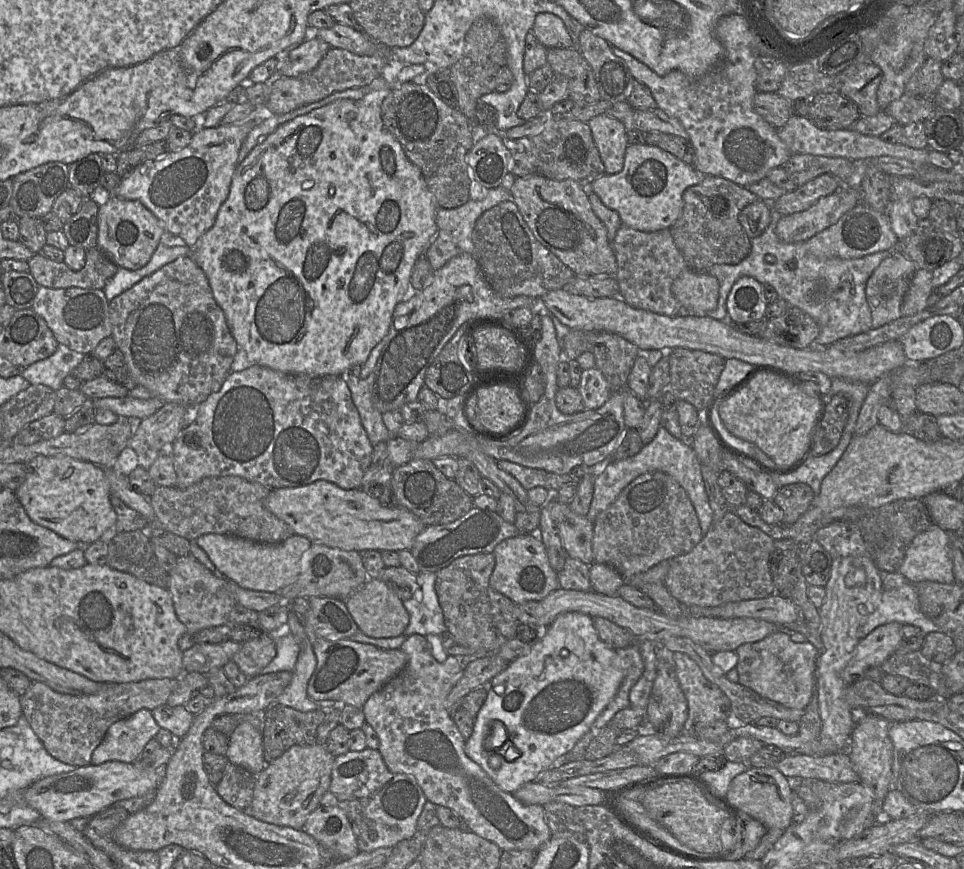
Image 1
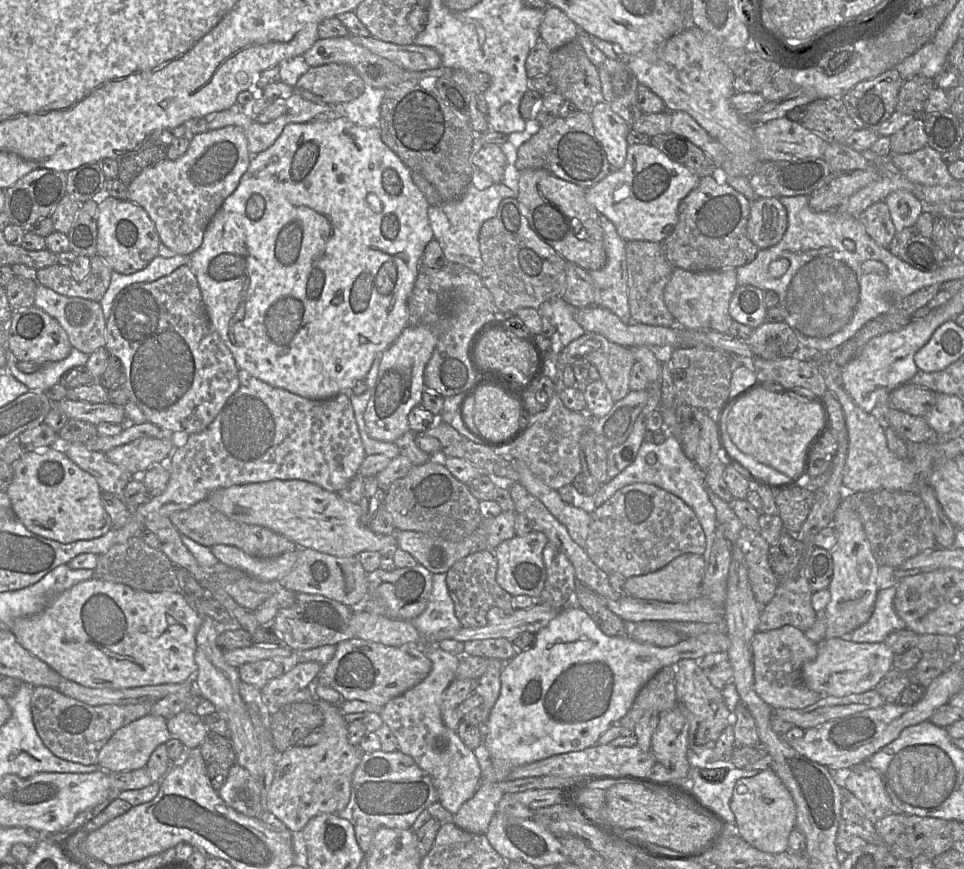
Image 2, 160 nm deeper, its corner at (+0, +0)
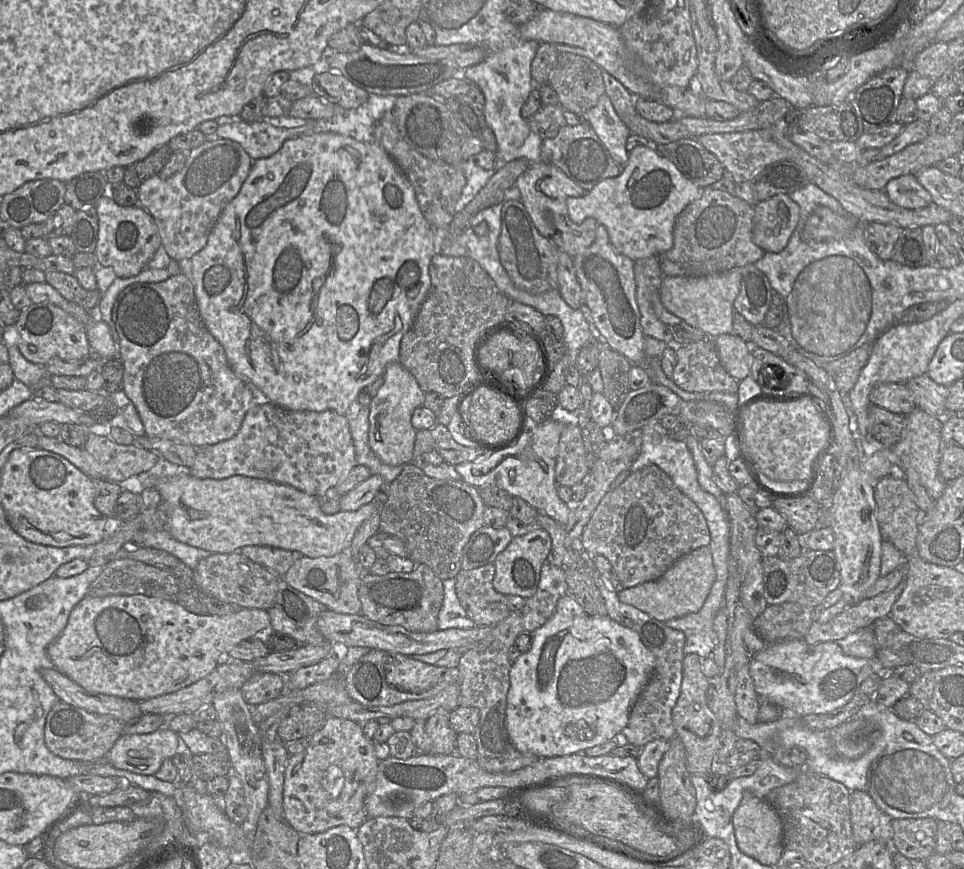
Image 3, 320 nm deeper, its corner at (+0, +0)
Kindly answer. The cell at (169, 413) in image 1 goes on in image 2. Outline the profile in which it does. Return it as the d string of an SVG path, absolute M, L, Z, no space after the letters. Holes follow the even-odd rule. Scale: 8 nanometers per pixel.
M140 438L105 453L107 459L132 474L159 463L174 449L172 438Z

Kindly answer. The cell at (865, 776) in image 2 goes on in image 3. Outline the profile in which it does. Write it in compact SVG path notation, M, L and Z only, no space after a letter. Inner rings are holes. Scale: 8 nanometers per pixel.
M850 791L849 807L853 837L858 847L875 840L891 844L892 818L876 805L868 793Z

